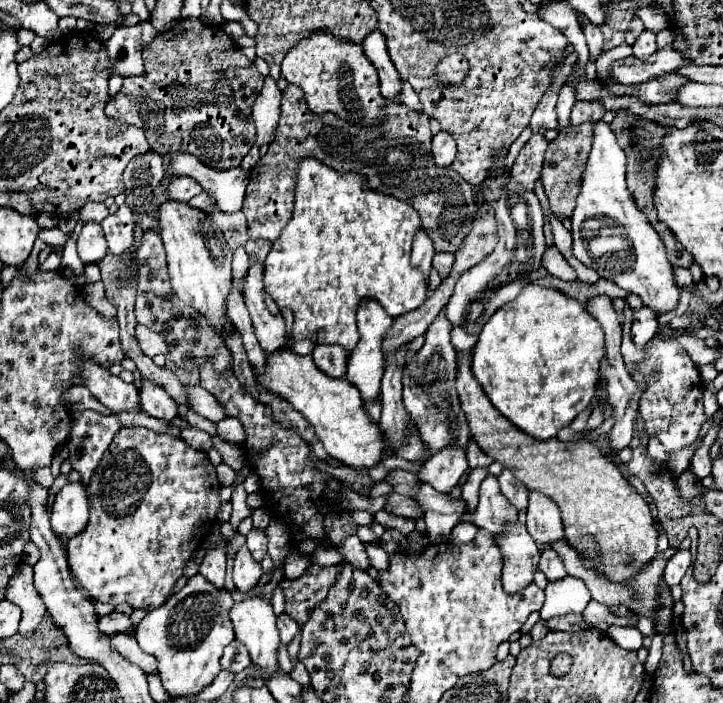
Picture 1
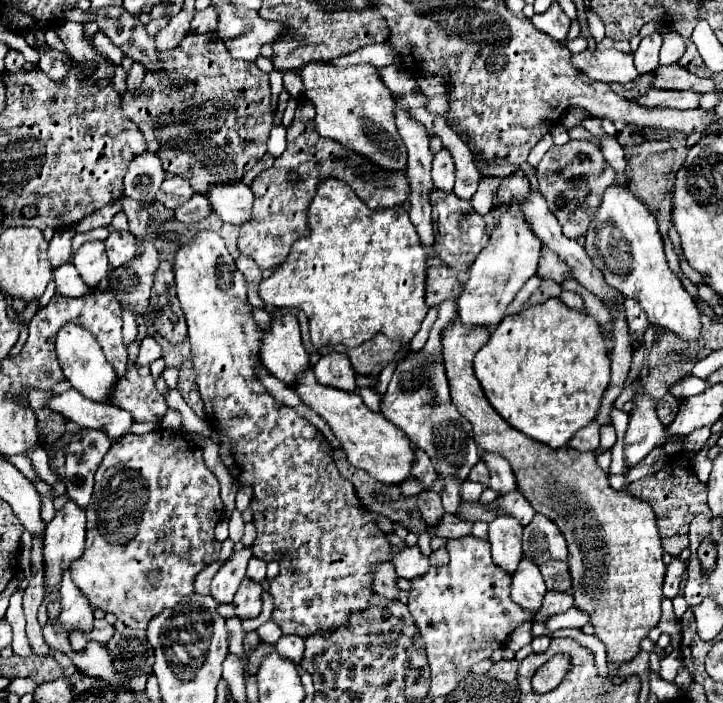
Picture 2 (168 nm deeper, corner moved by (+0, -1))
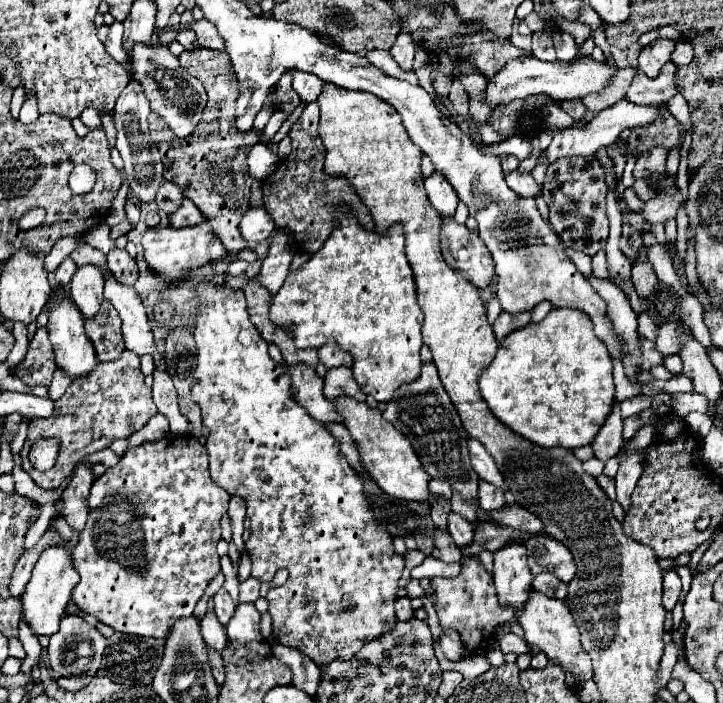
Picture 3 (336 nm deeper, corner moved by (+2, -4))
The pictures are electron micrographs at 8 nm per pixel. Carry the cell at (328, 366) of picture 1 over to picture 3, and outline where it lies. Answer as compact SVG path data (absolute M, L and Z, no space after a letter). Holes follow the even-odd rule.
M333 367L333 371L327 371L325 375L325 397L331 401L335 401L337 397L353 397L357 401L365 401L367 395L359 389L351 369Z

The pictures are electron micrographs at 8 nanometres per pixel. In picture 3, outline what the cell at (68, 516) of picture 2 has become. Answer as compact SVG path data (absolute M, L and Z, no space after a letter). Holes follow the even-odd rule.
M61 541L57 547L49 547L47 551L43 551L39 561L35 563L29 583L25 585L25 591L21 593L23 619L33 629L35 635L51 637L53 633L59 631L59 621L65 615L65 607L71 599L71 591L79 583L79 575L77 575L77 571L73 571L71 557L69 557L65 545L67 543Z

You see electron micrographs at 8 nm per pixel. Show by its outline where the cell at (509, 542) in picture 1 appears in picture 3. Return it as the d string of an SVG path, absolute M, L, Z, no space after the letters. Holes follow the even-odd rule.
M531 591L525 611L519 611L519 623L525 631L525 641L529 645L531 655L545 653L551 663L561 665L563 671L571 671L577 681L589 681L593 677L591 659L585 653L585 649L581 647L577 625L575 625L565 601L545 599L545 595L537 595L537 591Z

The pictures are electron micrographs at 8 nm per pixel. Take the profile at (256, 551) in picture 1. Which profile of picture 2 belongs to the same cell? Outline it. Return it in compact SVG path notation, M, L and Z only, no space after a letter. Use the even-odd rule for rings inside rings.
M253 556L253 558L249 560L249 566L247 566L247 578L257 580L257 582L263 582L265 572L267 572L267 562Z

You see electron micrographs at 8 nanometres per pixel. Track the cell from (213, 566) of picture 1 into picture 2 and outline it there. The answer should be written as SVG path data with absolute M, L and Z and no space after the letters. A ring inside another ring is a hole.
M253 546L243 548L241 552L233 552L233 556L221 566L221 570L215 574L211 582L211 596L219 604L229 604L233 602L233 596L245 578L245 568L249 558L253 556Z

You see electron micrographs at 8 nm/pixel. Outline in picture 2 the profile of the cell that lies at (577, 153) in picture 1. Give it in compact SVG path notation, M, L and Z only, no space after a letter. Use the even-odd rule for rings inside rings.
M569 140L563 146L551 146L537 166L539 190L559 220L563 234L569 238L585 236L591 216L595 216L599 196L603 196L603 188L611 184L613 178L615 170L605 162L599 146L587 140Z

